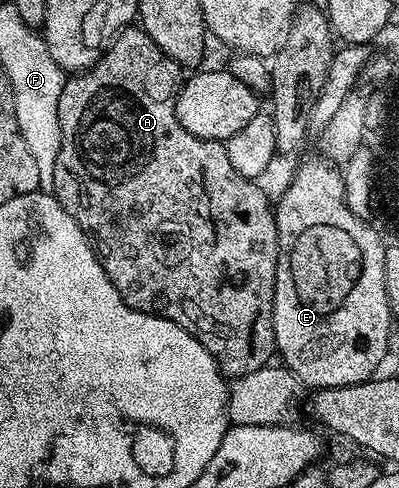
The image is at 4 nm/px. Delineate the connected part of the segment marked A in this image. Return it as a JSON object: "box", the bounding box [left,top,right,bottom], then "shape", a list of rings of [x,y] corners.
{"box":[53,27,277,378],"shape":[[[142,27],[123,29],[107,47],[103,58],[90,69],[76,72],[63,82],[61,103],[57,103],[57,115],[61,119],[61,151],[57,151],[57,167],[53,167],[53,195],[77,219],[81,231],[86,233],[91,248],[99,262],[103,264],[105,275],[117,287],[121,299],[129,307],[142,313],[156,313],[176,321],[180,327],[187,329],[213,355],[219,365],[219,372],[228,378],[244,377],[253,371],[264,368],[267,361],[276,352],[273,335],[273,291],[275,290],[275,263],[277,261],[277,227],[275,226],[275,210],[272,202],[267,202],[267,193],[252,178],[237,175],[233,163],[229,163],[229,155],[224,142],[201,139],[197,135],[189,135],[185,127],[177,119],[175,100],[181,84],[181,66],[149,35]]]}

